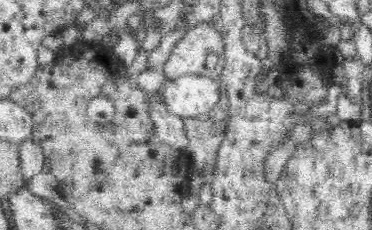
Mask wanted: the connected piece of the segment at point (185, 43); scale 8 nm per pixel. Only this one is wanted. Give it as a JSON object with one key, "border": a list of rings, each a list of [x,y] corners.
{"border":[[[203,20],[189,27],[182,39],[177,41],[170,57],[165,61],[164,72],[166,79],[175,79],[187,74],[205,75],[210,78],[218,77],[224,69],[226,46],[223,34],[219,30],[219,20]]]}

